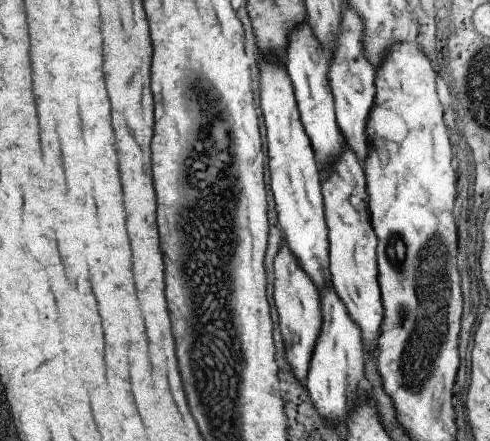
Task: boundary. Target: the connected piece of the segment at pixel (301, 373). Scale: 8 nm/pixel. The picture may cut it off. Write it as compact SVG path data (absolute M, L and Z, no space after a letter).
M281 241L275 257L273 257L273 269L275 269L275 281L273 281L273 301L277 309L277 323L279 324L283 347L285 347L285 361L289 369L293 371L297 383L304 385L307 375L307 363L313 351L313 345L317 341L319 327L321 327L321 305L319 294L311 279L303 273L297 259L289 253L285 241Z

